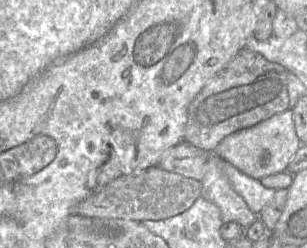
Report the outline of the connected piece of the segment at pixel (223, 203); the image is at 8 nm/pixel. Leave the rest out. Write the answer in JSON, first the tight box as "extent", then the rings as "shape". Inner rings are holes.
{"extent":[201,152,259,230],"shape":[[[208,152],[206,173],[201,181],[201,197],[217,205],[223,223],[237,222],[245,230],[259,215],[253,213],[245,200],[232,188],[223,172],[223,162],[227,162],[214,152]]]}

